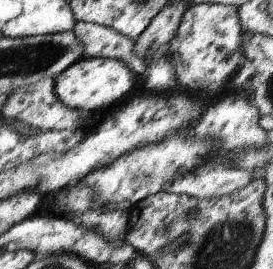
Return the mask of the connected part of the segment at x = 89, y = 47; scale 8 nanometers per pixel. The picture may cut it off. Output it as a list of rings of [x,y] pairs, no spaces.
[[[77,21],[73,26],[73,35],[82,43],[82,58],[113,58],[122,61],[138,78],[146,61],[134,53],[132,38],[125,37],[110,27]]]

